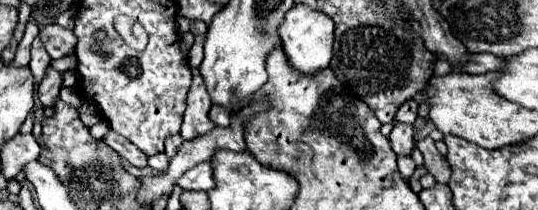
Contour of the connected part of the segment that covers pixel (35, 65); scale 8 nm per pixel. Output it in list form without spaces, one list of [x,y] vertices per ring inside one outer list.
[[[36,39],[34,45],[32,45],[32,61],[30,61],[30,71],[34,75],[34,83],[36,85],[40,85],[40,81],[44,79],[48,65],[50,65],[50,57],[42,49],[42,45],[38,45],[38,39]]]

